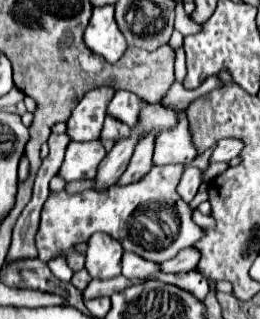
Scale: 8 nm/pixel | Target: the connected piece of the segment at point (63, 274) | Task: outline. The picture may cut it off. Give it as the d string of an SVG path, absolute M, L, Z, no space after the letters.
M59 255L52 259L52 261L49 261L48 267L56 279L60 279L62 283L70 283L70 279L72 279L72 271L70 271L70 267L68 267L64 255Z

